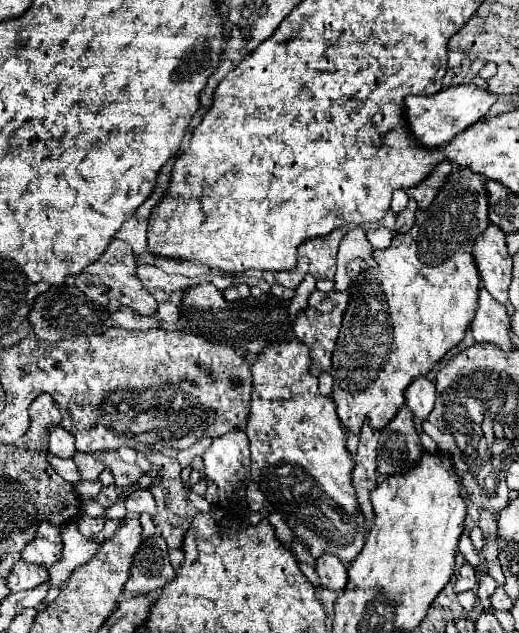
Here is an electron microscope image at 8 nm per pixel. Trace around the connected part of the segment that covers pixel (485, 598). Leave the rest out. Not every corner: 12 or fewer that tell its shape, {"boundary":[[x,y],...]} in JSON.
{"boundary":[[485,575],[477,585],[477,597],[483,611],[493,611],[493,597],[497,583]]}

